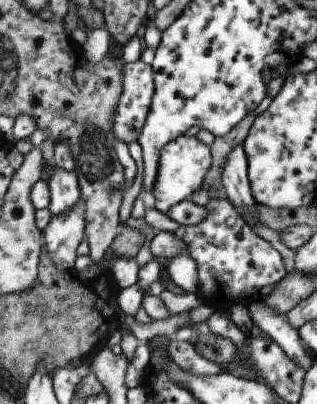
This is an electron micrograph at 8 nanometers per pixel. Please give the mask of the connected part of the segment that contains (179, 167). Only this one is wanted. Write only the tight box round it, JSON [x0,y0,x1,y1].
[152,135,212,214]

